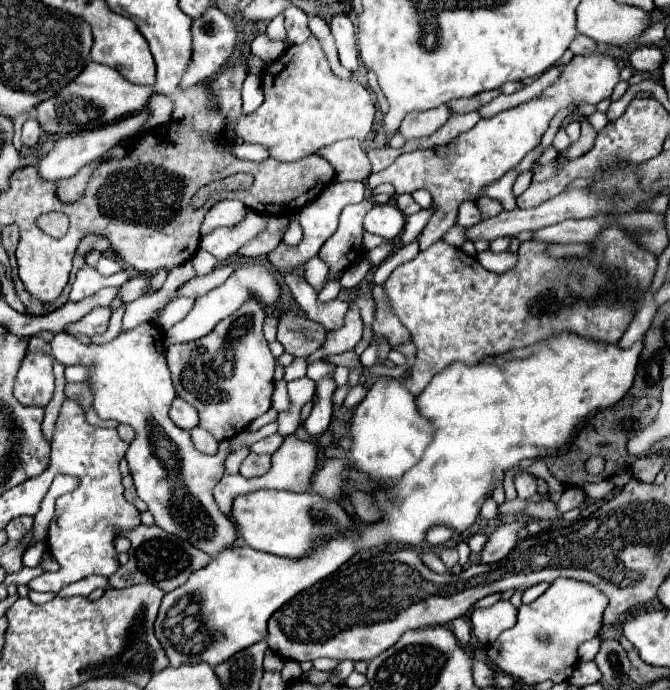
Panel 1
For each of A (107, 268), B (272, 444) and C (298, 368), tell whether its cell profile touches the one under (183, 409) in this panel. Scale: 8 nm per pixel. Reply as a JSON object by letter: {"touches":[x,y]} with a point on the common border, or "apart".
{"A":"apart","B":"apart","C":"apart"}

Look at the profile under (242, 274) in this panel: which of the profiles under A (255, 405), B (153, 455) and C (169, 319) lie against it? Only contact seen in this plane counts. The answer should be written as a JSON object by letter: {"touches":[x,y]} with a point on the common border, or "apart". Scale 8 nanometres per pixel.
{"A":{"touches":[221,320]},"B":{"touches":[163,341]},"C":{"touches":[183,318]}}

